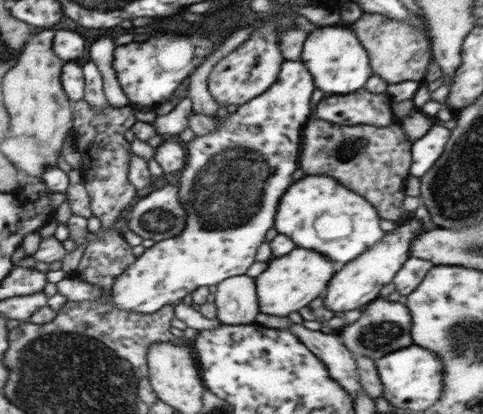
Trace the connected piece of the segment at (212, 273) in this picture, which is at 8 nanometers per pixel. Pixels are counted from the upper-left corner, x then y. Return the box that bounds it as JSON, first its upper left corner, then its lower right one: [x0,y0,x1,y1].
[110,60,314,313]

